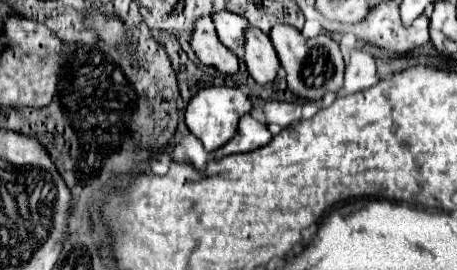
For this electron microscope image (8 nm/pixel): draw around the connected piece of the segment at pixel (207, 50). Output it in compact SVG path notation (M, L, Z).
M210 17L196 19L190 45L204 65L214 67L226 75L234 75L238 71L238 57L228 47L218 43L218 35L214 35L214 23Z

